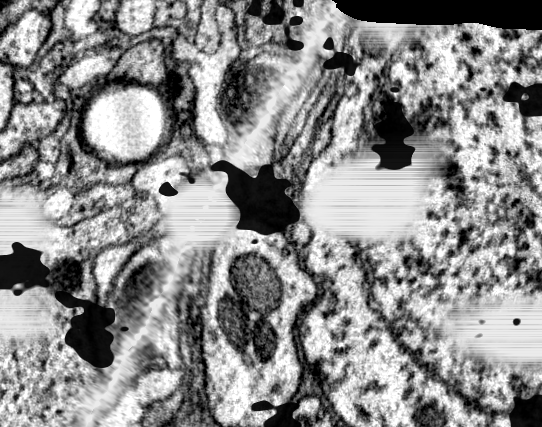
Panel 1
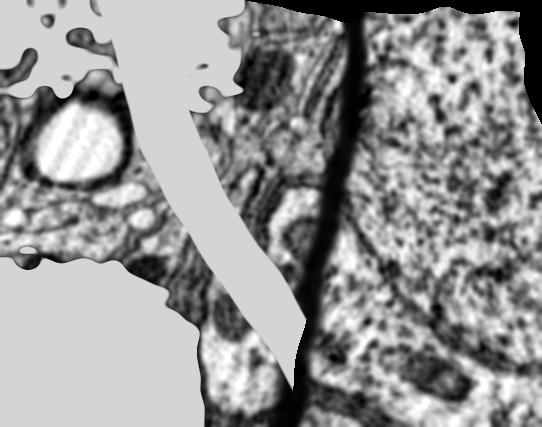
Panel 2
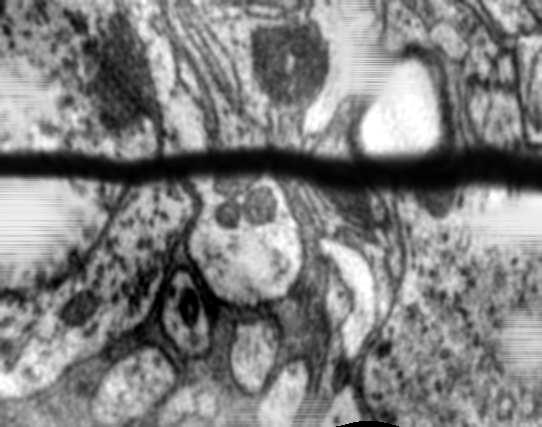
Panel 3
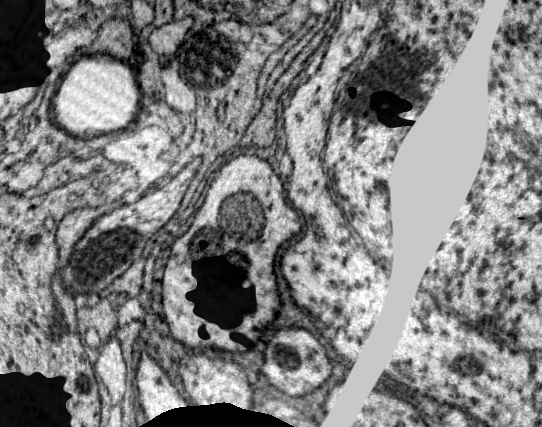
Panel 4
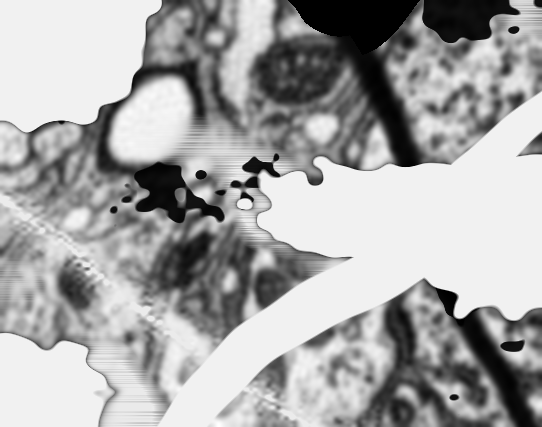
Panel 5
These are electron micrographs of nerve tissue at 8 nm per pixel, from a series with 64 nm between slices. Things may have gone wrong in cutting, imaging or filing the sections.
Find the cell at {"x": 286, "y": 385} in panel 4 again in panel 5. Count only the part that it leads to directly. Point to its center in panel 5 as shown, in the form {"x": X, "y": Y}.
{"x": 409, "y": 420}

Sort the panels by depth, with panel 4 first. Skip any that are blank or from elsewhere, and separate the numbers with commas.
4, 1, 3, 2, 5

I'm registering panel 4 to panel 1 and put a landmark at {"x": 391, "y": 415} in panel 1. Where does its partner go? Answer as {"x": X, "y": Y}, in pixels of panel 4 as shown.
{"x": 424, "y": 362}

